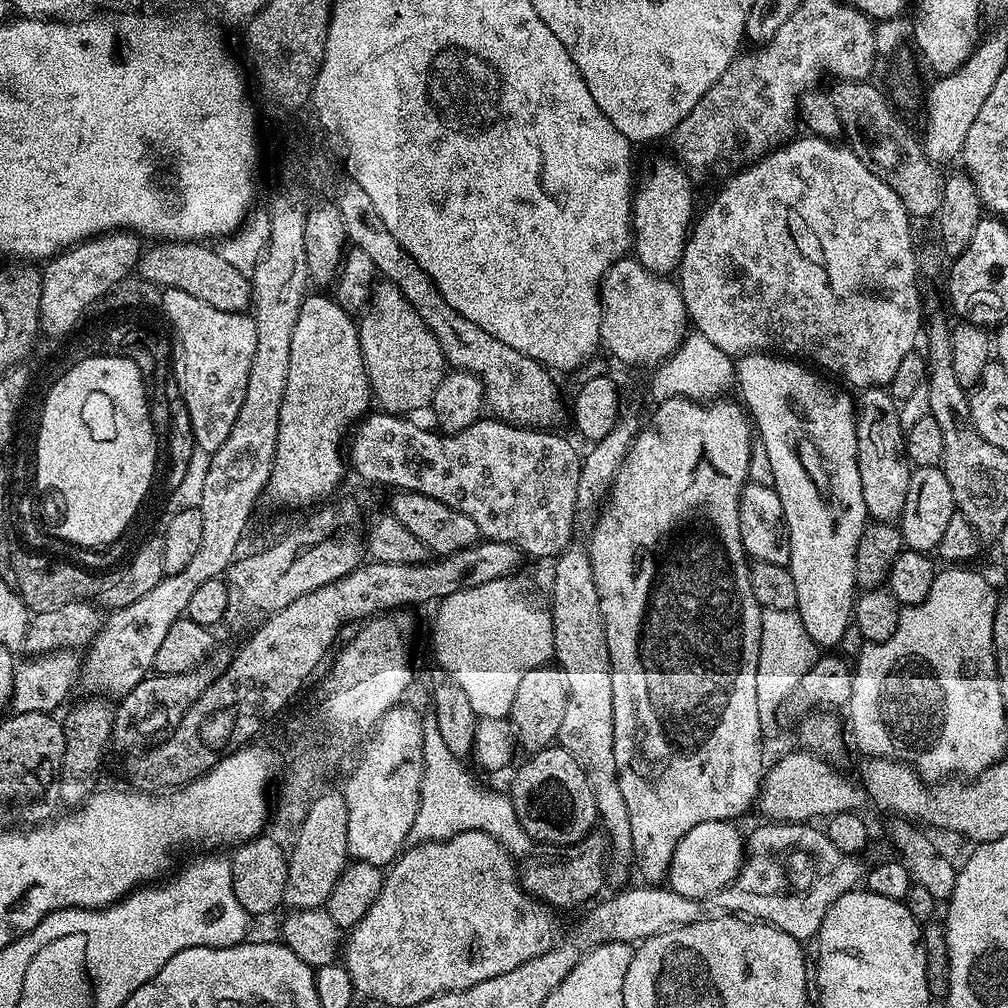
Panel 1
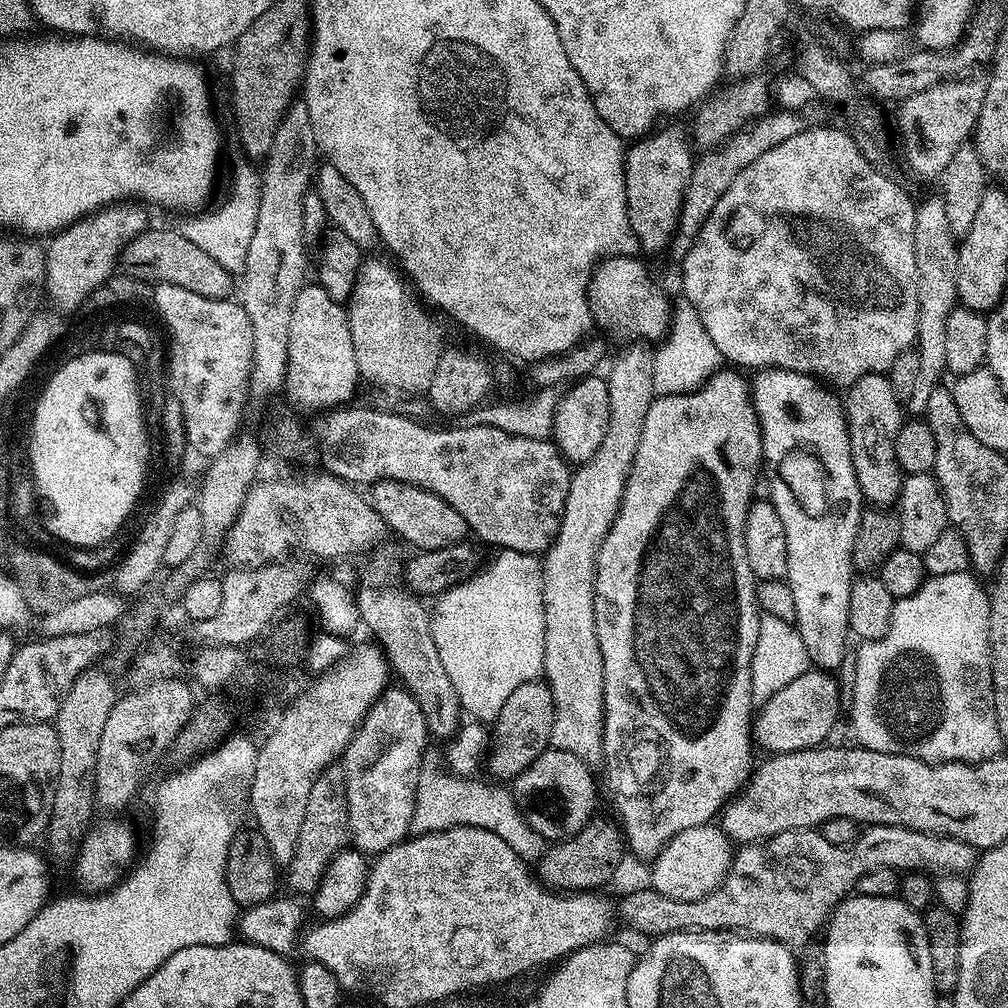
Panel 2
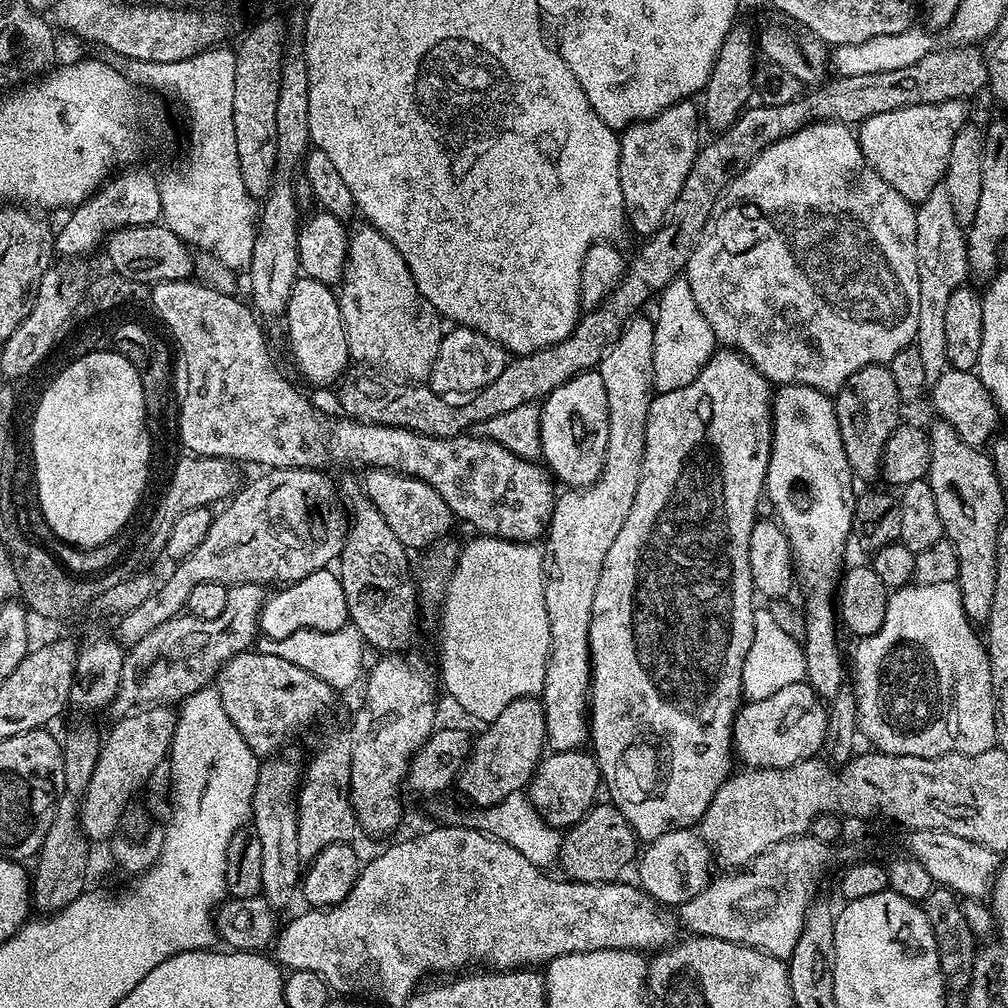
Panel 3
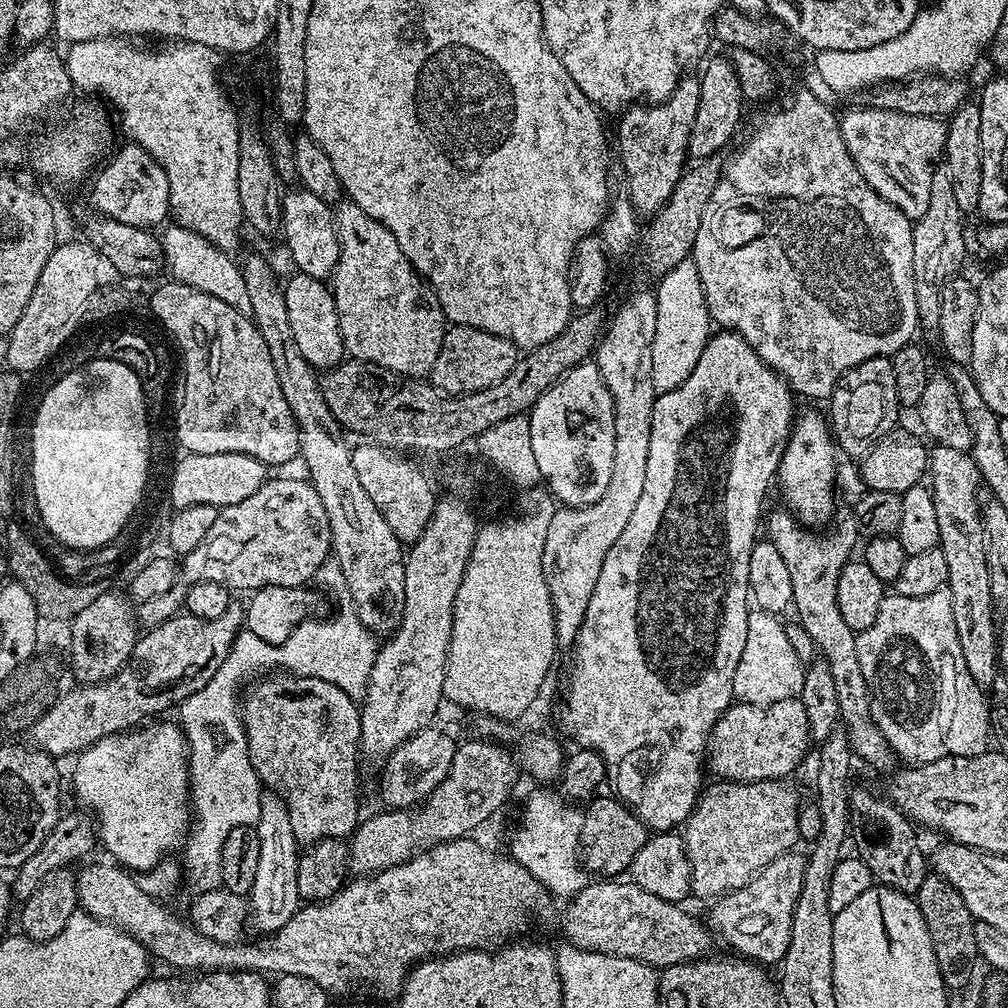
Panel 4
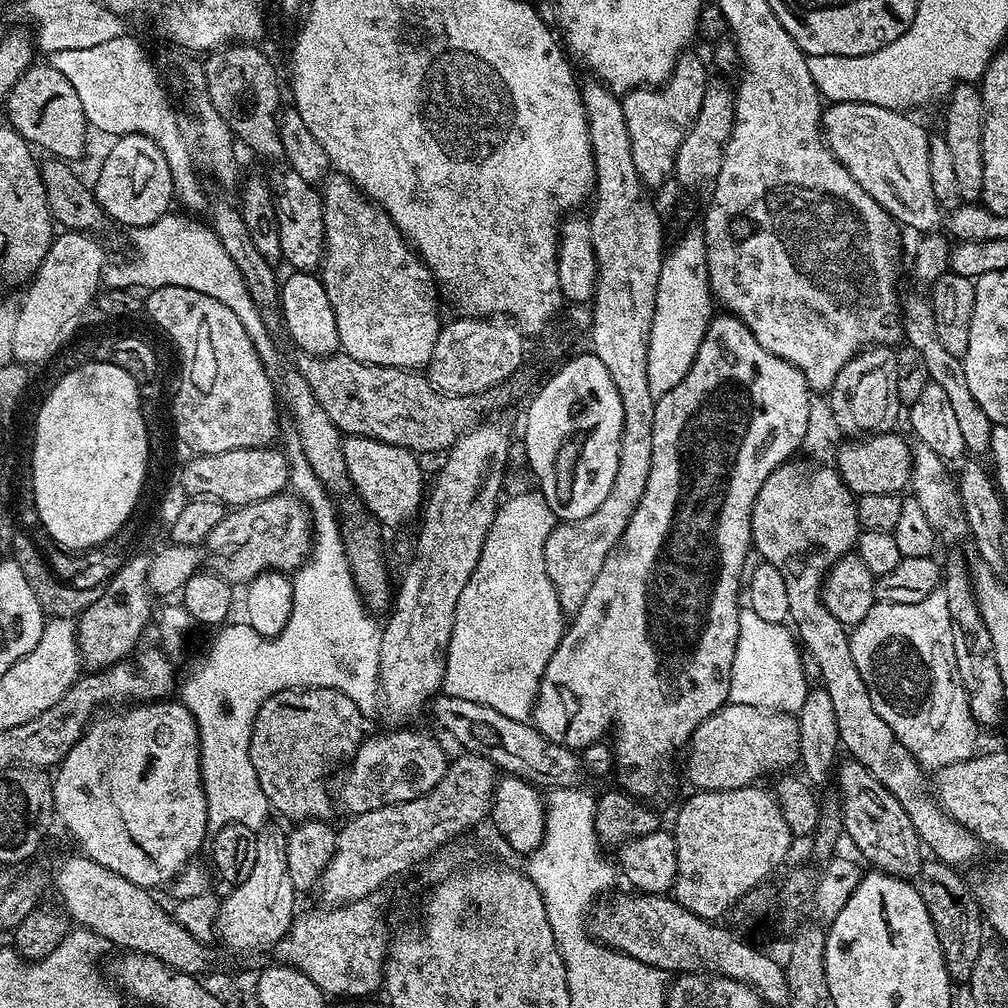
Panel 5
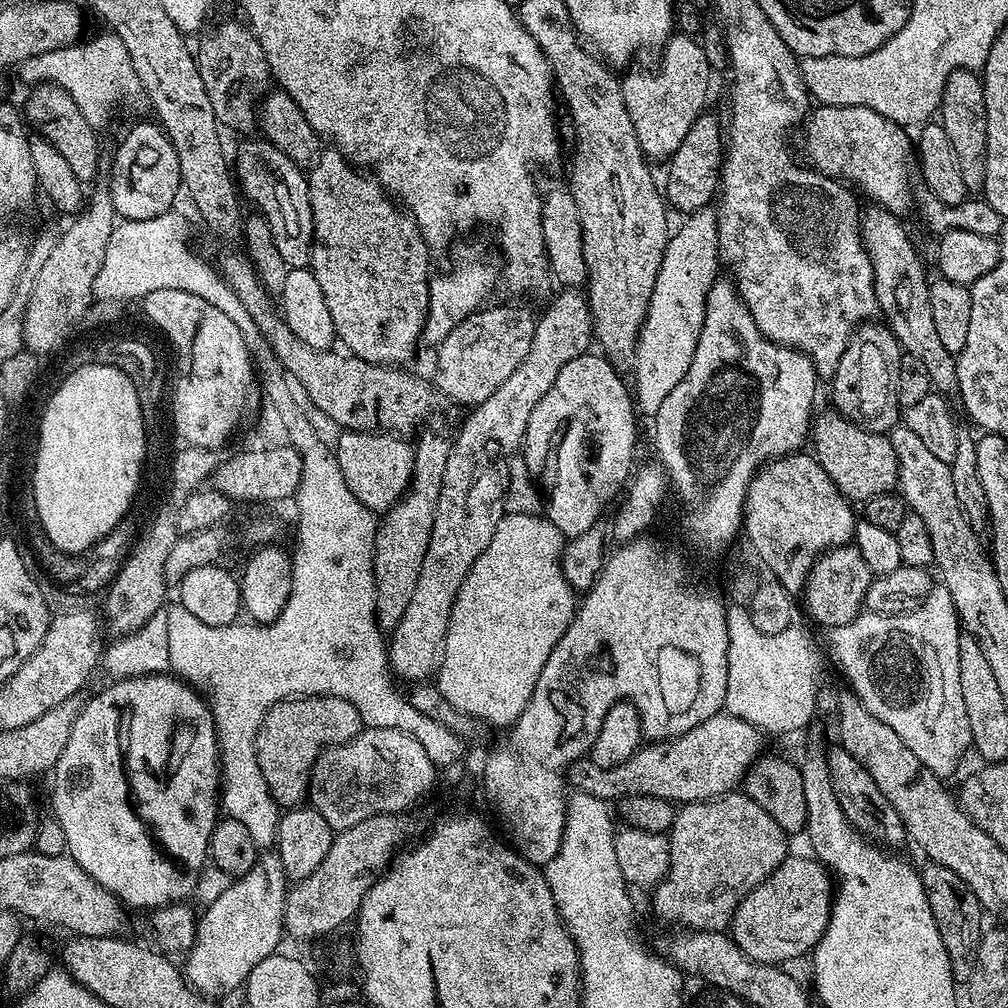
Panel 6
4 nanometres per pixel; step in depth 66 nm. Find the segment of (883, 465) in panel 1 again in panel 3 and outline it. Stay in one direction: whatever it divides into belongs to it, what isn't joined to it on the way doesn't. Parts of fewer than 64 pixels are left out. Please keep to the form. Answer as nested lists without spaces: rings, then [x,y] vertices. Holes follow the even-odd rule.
[[[882,364],[862,366],[862,370],[858,370],[858,374],[850,374],[848,381],[835,393],[834,403],[838,430],[842,434],[842,450],[846,450],[848,465],[855,479],[877,479],[886,442],[892,431],[902,423],[902,401],[898,386],[894,386],[894,374],[890,374],[888,367]]]

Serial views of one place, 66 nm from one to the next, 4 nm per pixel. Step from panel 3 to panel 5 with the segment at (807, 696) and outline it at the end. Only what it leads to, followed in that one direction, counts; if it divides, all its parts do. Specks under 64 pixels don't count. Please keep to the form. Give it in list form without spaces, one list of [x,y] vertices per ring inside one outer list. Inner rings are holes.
[[[723,704],[710,718],[701,720],[686,745],[688,757],[684,760],[684,772],[701,792],[721,792],[746,788],[757,783],[759,776],[771,772],[783,773],[800,758],[796,716],[786,712],[770,712],[758,706]]]

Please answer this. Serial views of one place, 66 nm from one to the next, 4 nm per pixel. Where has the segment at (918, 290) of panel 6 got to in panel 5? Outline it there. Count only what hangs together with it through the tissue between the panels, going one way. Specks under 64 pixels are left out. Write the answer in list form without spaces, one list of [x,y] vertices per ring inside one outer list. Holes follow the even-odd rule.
[[[905,295],[900,301],[900,310],[904,317],[904,335],[907,347],[918,350],[922,354],[922,359],[926,361],[926,370],[931,383],[942,386],[946,393],[946,399],[950,401],[950,407],[954,410],[954,415],[958,421],[958,427],[962,429],[962,442],[965,449],[973,457],[984,458],[989,455],[990,434],[994,427],[992,420],[982,414],[982,406],[974,402],[974,394],[970,394],[970,386],[966,383],[966,370],[964,361],[959,356],[950,354],[944,347],[942,341],[938,339],[938,330],[934,326],[934,310],[927,299],[920,296]]]

